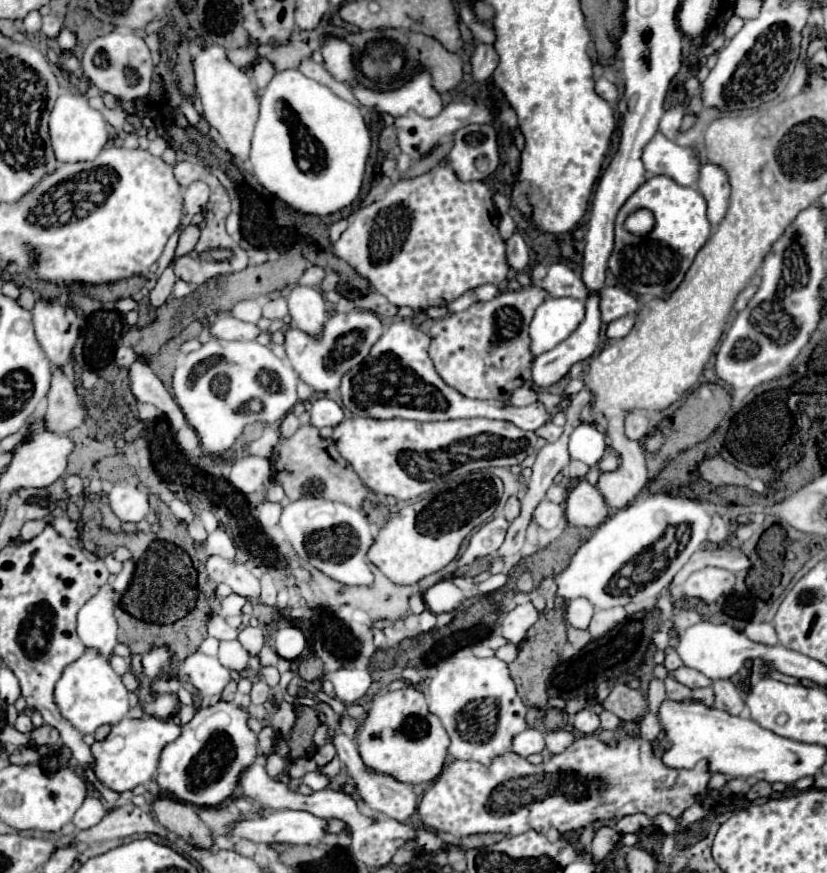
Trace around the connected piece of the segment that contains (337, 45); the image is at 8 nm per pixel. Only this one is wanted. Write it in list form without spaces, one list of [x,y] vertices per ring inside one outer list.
[[[325,37],[321,47],[325,67],[337,81],[353,81],[355,65],[353,65],[353,47],[337,37]]]

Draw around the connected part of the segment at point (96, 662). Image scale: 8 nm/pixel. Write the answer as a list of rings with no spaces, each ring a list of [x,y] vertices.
[[[87,649],[79,659],[69,663],[55,685],[55,703],[61,715],[79,731],[79,733],[95,733],[101,725],[115,725],[123,721],[129,713],[127,689],[121,677],[111,669],[105,657]]]

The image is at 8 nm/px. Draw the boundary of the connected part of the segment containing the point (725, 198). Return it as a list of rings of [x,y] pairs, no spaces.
[[[703,165],[701,167],[701,175],[697,181],[697,189],[701,191],[701,195],[707,201],[707,217],[711,221],[711,225],[719,225],[725,217],[727,205],[729,205],[729,181],[727,181],[727,173],[723,173],[723,169],[719,169],[717,165]]]

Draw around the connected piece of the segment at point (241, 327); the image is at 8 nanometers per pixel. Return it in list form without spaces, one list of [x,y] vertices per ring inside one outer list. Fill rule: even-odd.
[[[227,315],[219,317],[209,327],[209,331],[211,331],[213,337],[219,337],[219,339],[239,339],[239,341],[255,341],[263,333],[257,325],[245,323],[245,321],[227,317]]]

